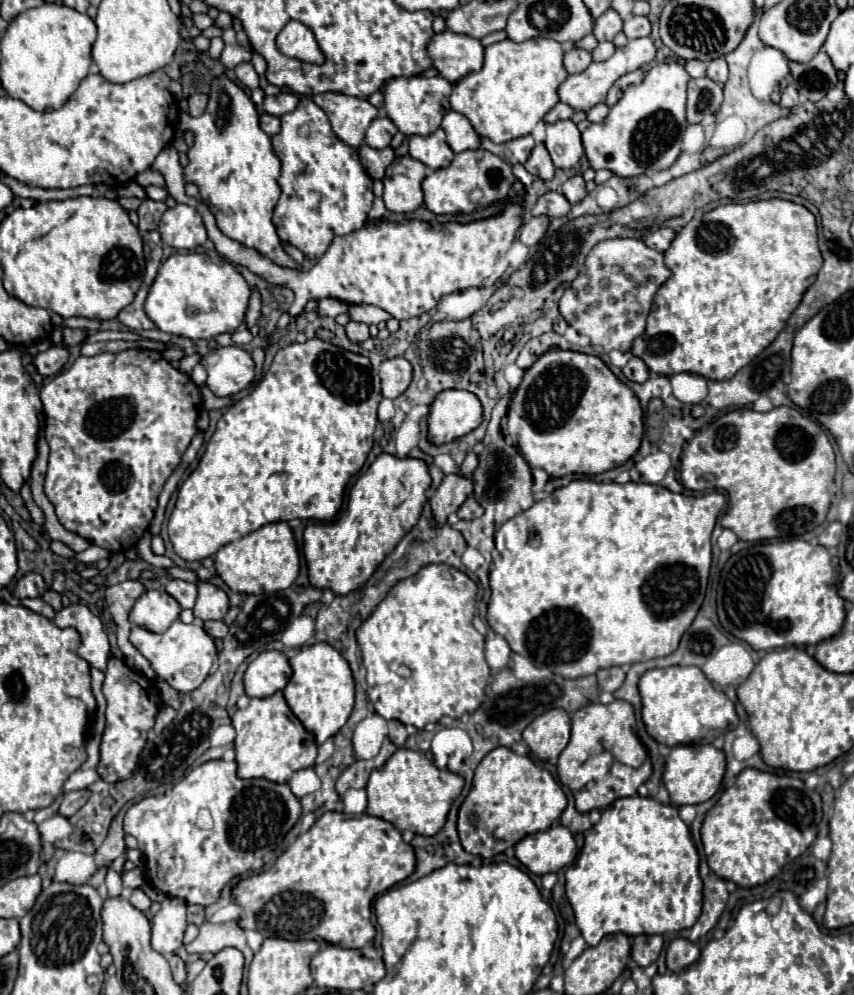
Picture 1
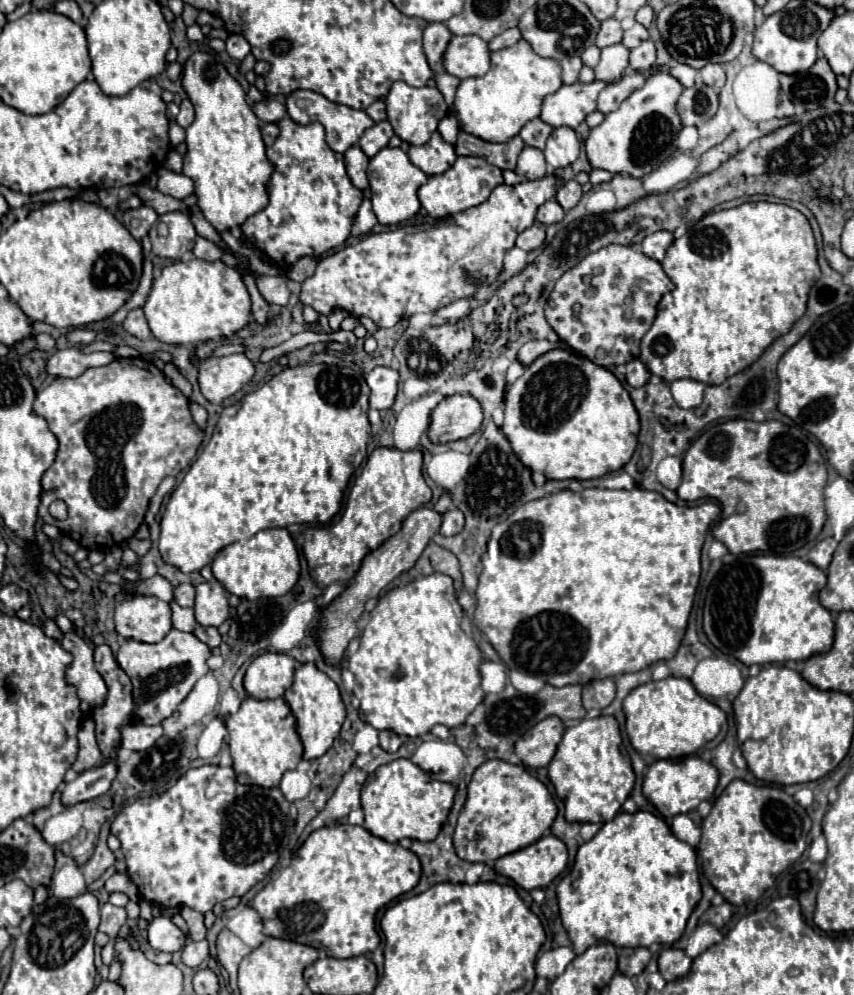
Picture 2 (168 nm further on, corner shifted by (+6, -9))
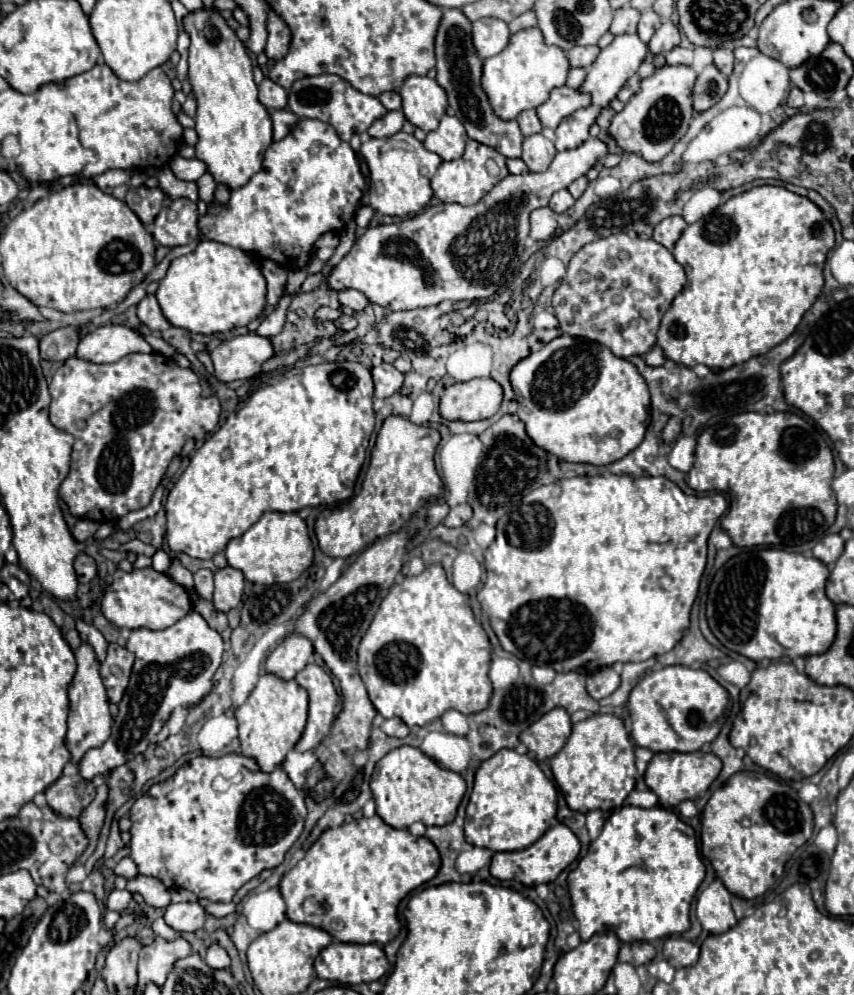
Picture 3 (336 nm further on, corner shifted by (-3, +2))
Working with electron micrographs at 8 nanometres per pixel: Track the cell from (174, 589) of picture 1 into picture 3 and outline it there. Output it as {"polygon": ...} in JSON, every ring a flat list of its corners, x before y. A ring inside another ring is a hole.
{"polygon":[[198,569,194,573,194,583,196,583,196,591,200,597,204,599,212,599,212,593,214,593,214,581,212,581,214,573,210,569]]}

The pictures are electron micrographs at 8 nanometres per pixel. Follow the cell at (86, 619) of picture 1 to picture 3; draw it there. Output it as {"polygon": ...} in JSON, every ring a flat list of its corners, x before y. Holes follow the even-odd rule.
{"polygon":[[82,643,76,651,76,675,74,683,70,685,68,699,70,699,70,711,68,711,68,733,66,733,66,749,70,751,70,763,78,765,84,753,92,747,100,747,110,737,112,717,110,717,110,701,106,695,106,689,102,685,102,677,98,673,98,661,94,657,94,651,90,645]]}

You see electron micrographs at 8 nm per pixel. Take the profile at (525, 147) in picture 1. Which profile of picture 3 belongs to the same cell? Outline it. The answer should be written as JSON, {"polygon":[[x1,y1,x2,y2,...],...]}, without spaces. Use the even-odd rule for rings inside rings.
{"polygon":[[444,9,444,17,440,21,440,29,436,35,436,81,446,91,448,103,454,109,454,115,462,121,468,131,468,137,494,147,504,157,520,157,522,155,522,133,518,123,504,121,494,115,488,97,480,85,482,79,482,61,476,55,472,45,472,23,460,9]]}

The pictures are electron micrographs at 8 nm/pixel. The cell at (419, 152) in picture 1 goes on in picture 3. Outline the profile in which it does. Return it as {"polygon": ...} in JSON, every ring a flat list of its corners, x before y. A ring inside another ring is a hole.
{"polygon":[[444,115,440,121,440,127,426,135,424,147,430,149,432,153,438,153,444,161,452,161,462,157,466,141,468,141,468,135,464,125,456,117]]}

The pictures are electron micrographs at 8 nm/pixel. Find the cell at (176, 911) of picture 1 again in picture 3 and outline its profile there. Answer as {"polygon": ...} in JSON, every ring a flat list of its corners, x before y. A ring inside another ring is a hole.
{"polygon":[[186,901,186,903,174,903,166,907,164,921,170,925,174,931,180,933,190,933,202,929,206,919,206,911,198,901]]}

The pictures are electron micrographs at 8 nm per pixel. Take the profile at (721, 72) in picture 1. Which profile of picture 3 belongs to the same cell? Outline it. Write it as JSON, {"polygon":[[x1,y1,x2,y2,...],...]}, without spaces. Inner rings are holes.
{"polygon":[[718,49,714,51,714,65,728,77,734,69,734,55,732,49]]}

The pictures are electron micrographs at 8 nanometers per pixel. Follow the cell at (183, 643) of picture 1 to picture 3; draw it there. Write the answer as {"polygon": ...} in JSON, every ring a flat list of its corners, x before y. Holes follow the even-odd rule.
{"polygon":[[190,611,178,623,162,631,134,629,126,649,136,657,130,683,118,703,118,717,114,719,110,739,102,747,90,749,84,763,80,761,80,775,86,779,112,771,136,753,146,751,148,743,158,735,176,707,196,707,212,691,214,675,222,663,224,643,220,633,208,627,200,613]]}

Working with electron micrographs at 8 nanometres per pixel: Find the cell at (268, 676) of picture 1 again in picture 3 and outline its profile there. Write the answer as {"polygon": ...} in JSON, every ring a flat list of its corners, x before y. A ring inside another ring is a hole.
{"polygon":[[288,635,278,643,278,647,266,659,264,671,276,673,282,679,294,679,296,673,300,673,306,667,312,653,314,647,308,637]]}

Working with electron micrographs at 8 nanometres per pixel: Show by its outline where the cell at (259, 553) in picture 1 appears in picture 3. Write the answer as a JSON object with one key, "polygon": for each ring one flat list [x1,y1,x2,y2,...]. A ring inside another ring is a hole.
{"polygon":[[270,511,260,517,244,535,232,539,226,545,228,565,240,569,244,577,252,583,274,585,288,583,298,579,314,561,314,549,308,535,306,523,298,517,298,513,278,513]]}

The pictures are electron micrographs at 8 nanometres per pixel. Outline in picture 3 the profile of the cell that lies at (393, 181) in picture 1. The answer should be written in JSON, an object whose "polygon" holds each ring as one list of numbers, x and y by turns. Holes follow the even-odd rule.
{"polygon":[[398,131,384,139,370,139,362,143,360,153,370,169,370,207,374,211,390,217,408,217,420,213,432,199,428,175,438,169,442,159,436,153,426,151,414,135]]}

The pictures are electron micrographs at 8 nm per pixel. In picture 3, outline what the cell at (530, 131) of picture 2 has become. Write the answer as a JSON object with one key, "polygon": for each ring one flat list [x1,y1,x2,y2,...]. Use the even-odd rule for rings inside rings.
{"polygon":[[530,109,530,111,522,111,522,113,516,117,516,121,518,121,520,131,522,131,524,137,542,131,542,123,538,121,538,115,536,115,534,109]]}

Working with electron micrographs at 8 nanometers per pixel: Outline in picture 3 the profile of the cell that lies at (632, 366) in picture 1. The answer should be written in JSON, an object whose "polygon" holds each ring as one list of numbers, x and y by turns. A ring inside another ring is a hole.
{"polygon":[[654,345,654,347,652,347,648,353,644,353,642,357,644,357,644,361,646,361,648,365,652,365,652,367,664,365,664,361,666,361,666,357,664,357,664,351,662,351,658,345]]}

